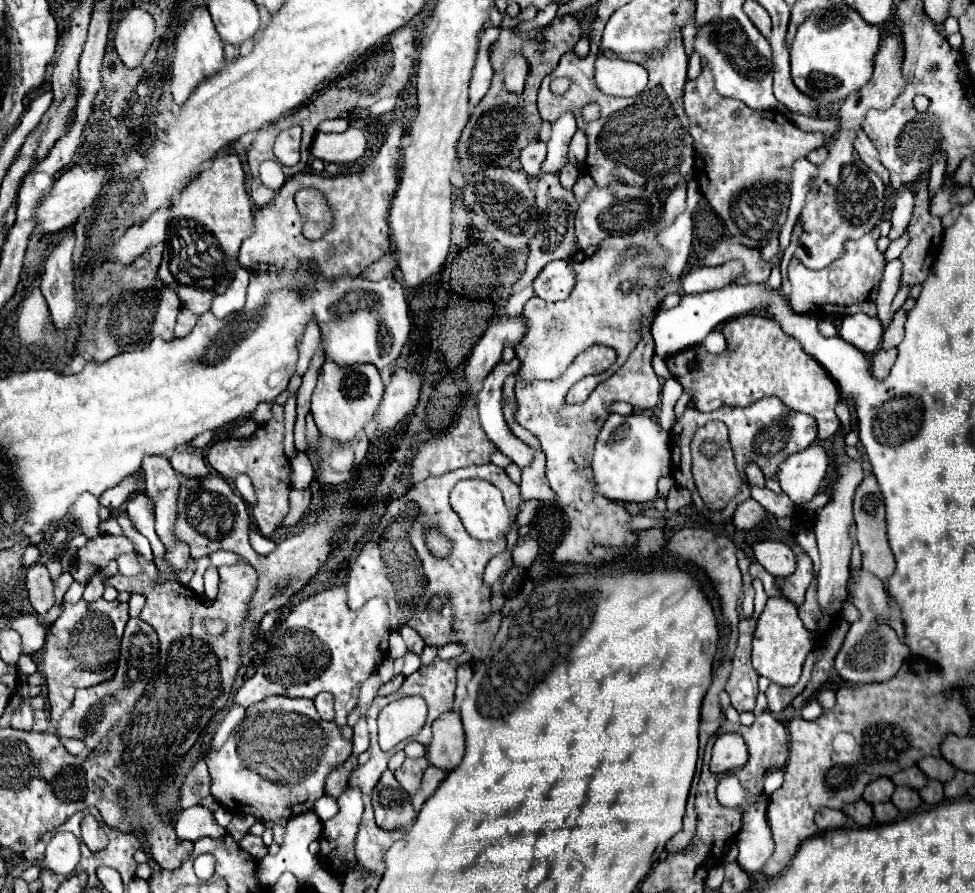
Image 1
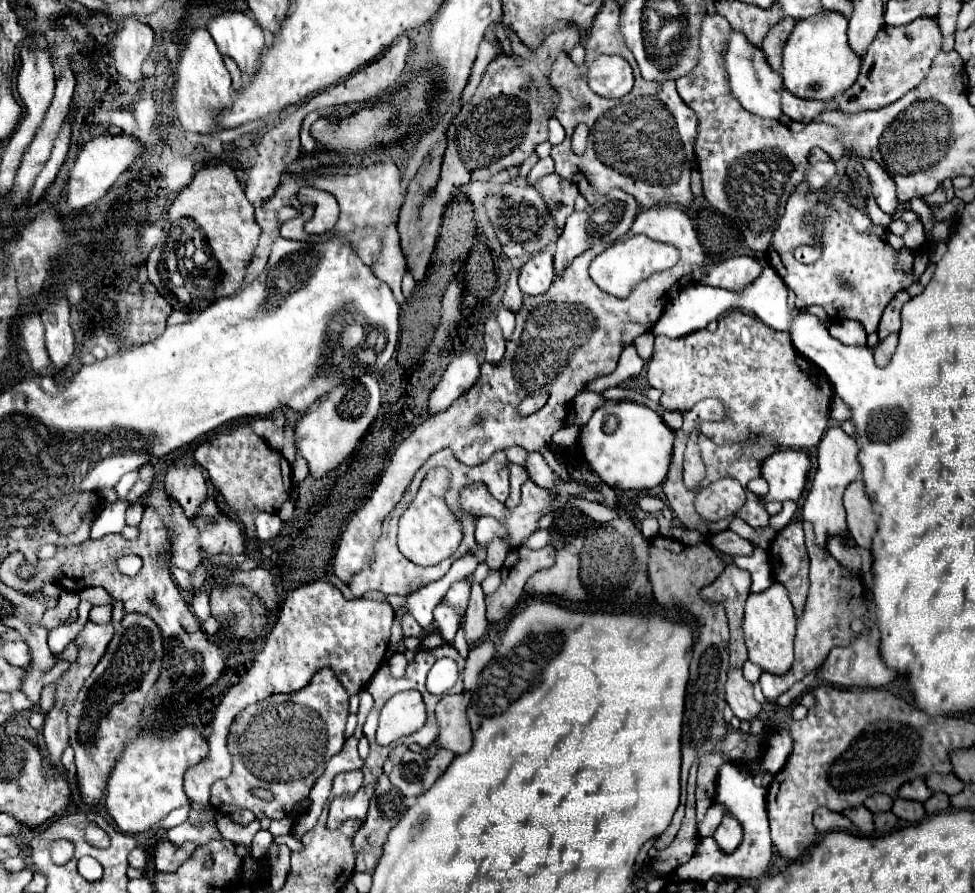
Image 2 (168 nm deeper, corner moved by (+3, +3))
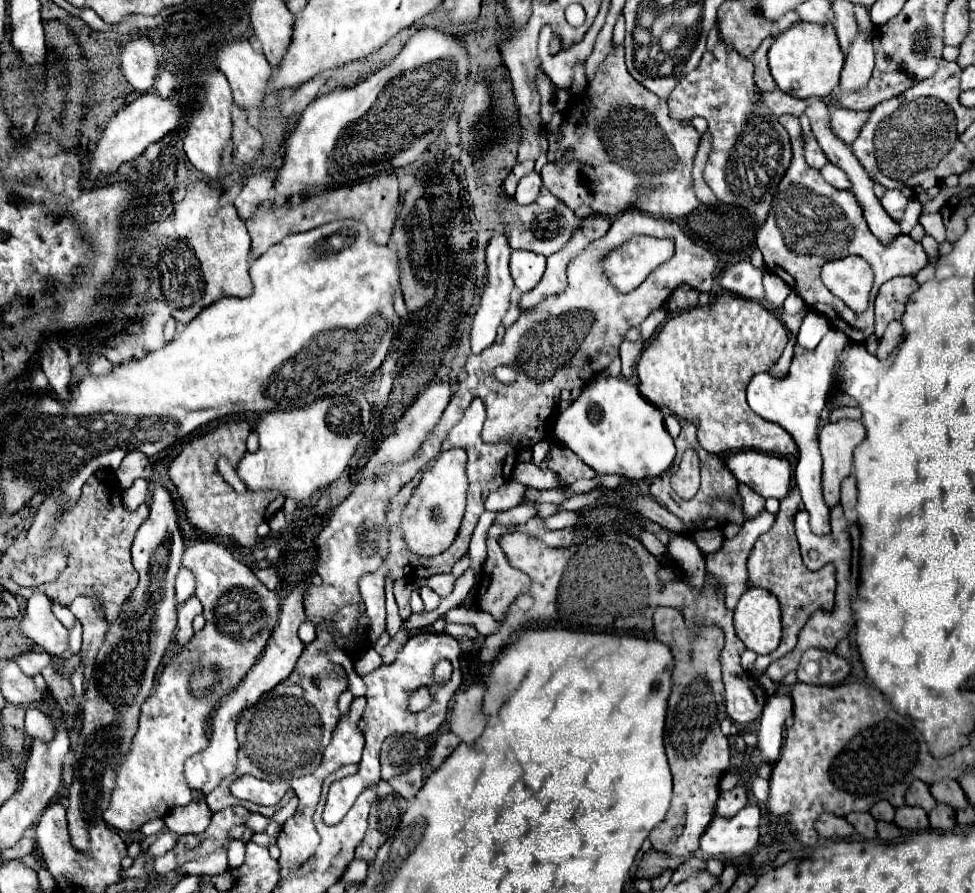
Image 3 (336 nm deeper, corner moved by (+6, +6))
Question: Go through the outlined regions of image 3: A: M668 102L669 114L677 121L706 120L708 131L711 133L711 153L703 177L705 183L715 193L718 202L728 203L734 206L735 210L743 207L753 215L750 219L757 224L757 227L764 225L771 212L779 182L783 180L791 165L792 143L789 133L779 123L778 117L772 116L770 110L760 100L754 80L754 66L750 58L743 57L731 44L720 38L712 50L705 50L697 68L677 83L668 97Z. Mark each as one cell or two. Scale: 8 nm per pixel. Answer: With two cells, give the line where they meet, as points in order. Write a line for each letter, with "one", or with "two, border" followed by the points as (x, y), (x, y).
A: one

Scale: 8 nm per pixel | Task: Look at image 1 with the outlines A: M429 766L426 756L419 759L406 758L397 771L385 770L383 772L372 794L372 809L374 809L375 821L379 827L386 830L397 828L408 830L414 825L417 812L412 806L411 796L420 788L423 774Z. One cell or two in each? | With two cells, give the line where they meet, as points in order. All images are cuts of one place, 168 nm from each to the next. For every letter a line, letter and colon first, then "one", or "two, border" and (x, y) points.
A: two, border (394, 772), (395, 779), (410, 797)

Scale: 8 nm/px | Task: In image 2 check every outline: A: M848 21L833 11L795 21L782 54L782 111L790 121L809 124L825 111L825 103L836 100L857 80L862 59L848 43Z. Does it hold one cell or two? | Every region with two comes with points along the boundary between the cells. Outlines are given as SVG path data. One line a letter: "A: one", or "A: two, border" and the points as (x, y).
A: two, border (783, 89), (798, 97), (823, 100), (825, 102)

